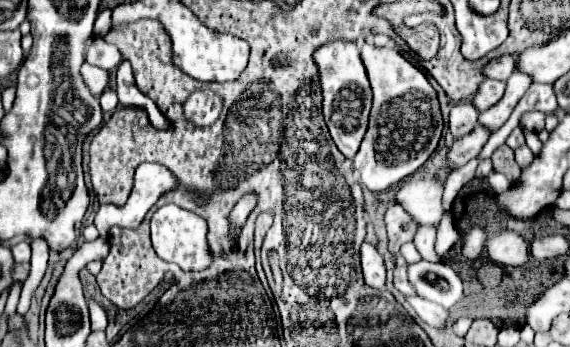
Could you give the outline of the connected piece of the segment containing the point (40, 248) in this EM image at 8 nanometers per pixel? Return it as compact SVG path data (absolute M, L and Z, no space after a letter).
M36 238L32 242L32 270L30 270L28 280L24 282L24 288L22 288L22 294L20 294L20 302L18 302L18 310L16 310L18 316L24 316L28 312L28 308L30 308L30 298L32 298L34 290L38 288L38 284L40 284L40 280L44 276L48 254L50 254L48 244L42 238Z

